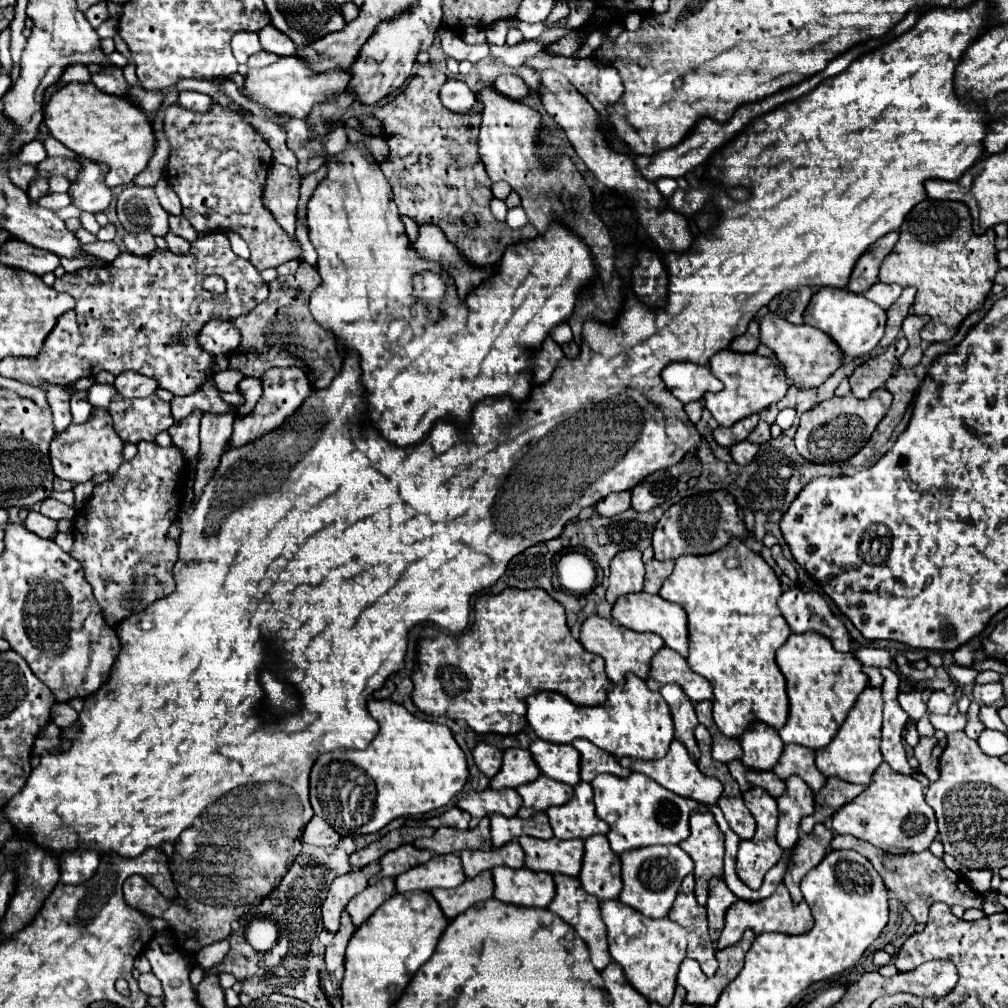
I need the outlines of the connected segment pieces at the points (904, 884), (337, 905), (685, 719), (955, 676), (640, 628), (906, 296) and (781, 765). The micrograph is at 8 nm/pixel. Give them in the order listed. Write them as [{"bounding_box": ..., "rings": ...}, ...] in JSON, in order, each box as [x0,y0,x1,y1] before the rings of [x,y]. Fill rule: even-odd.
[{"bounding_box":[830,835,984,923],"rings":[[[836,835],[830,843],[830,849],[832,851],[834,849],[854,849],[854,851],[862,853],[866,859],[870,859],[874,869],[882,877],[884,885],[888,887],[890,899],[902,901],[916,923],[926,923],[928,921],[928,907],[936,901],[942,901],[950,907],[952,905],[962,905],[964,909],[982,909],[984,907],[982,893],[970,889],[970,885],[966,883],[966,879],[962,875],[948,869],[944,865],[944,861],[934,857],[930,851],[922,851],[922,853],[910,853],[908,851],[908,853],[902,853],[902,855],[892,855],[892,853],[880,851],[878,847],[874,847],[866,841],[860,841],[856,837],[850,837],[850,835]]]},{"bounding_box":[322,869,368,933],"rings":[[[354,869],[332,881],[326,901],[322,903],[322,923],[328,933],[336,933],[340,925],[340,913],[346,903],[368,887],[368,873],[364,869]]]},{"bounding_box":[660,685,700,761],"rings":[[[664,685],[660,689],[660,693],[666,699],[666,703],[670,705],[670,713],[672,713],[672,719],[674,719],[674,737],[680,743],[684,743],[690,757],[694,761],[698,761],[700,749],[696,745],[696,739],[694,739],[694,729],[698,725],[698,719],[696,719],[696,713],[694,713],[694,703],[676,685]]]},{"bounding_box":[950,665,978,685],"rings":[[[952,665],[950,667],[950,677],[952,681],[956,683],[962,683],[962,685],[970,685],[976,681],[978,677],[978,671],[972,669],[972,667],[960,667],[960,665]]]},{"bounding_box":[612,593,688,657],"rings":[[[630,593],[620,597],[612,607],[612,619],[632,631],[638,633],[656,633],[664,639],[666,647],[674,649],[682,657],[688,657],[688,617],[684,615],[684,609],[680,605],[674,605],[660,595],[648,595],[648,593]]]},{"bounding_box":[880,287,916,347],"rings":[[[904,287],[902,295],[896,299],[896,303],[892,303],[892,307],[886,309],[888,327],[886,327],[884,339],[880,341],[880,347],[888,347],[890,343],[896,341],[904,317],[910,315],[910,309],[912,309],[912,303],[914,303],[914,295],[916,295],[916,287]]]},{"bounding_box":[774,745,826,793],"rings":[[[800,745],[784,747],[784,753],[782,753],[778,765],[774,767],[774,773],[782,781],[786,781],[792,775],[798,775],[806,781],[806,785],[814,793],[820,791],[820,787],[824,787],[824,783],[826,783],[826,777],[814,765],[814,751],[808,747],[800,747]]]}]

